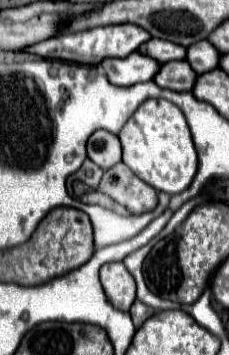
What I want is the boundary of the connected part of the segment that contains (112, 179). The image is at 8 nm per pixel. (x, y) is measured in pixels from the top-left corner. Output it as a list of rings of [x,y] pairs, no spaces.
[[[123,162],[115,164],[103,174],[99,190],[123,204],[133,214],[143,214],[157,206],[157,190],[139,180]]]

